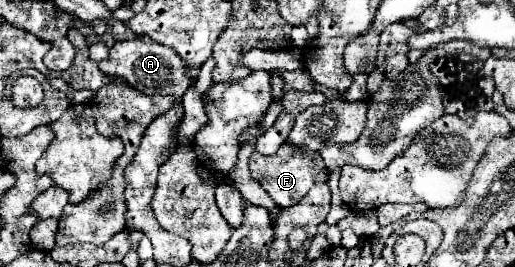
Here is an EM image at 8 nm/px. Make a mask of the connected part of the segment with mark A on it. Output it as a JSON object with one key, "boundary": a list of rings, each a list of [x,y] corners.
{"boundary":[[[145,38],[115,42],[115,46],[109,50],[109,58],[99,62],[99,70],[105,76],[123,78],[129,86],[133,86],[143,94],[171,94],[175,98],[181,98],[185,90],[191,86],[191,80],[183,70],[183,60],[179,58],[179,54],[169,46],[157,44]]]}

